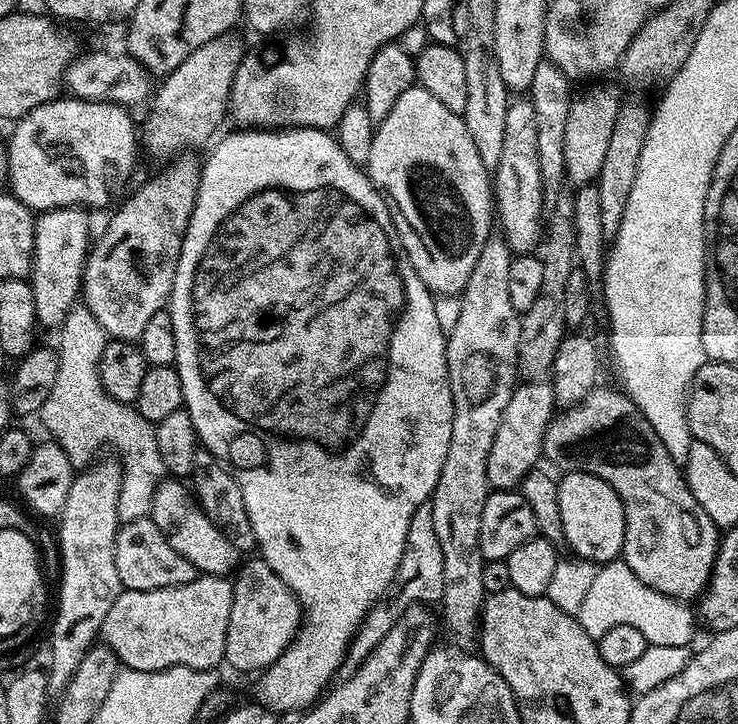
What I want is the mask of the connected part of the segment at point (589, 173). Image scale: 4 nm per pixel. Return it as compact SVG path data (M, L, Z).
M596 82L573 97L569 121L566 122L565 155L567 181L575 187L591 184L599 176L605 162L607 145L610 143L614 121L622 103L622 95L612 84Z

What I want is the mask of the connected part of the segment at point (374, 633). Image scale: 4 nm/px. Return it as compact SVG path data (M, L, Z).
M431 503L418 506L414 510L414 518L410 518L410 530L406 530L406 546L402 550L402 558L398 562L398 570L394 574L392 584L383 598L364 616L363 622L352 636L348 645L346 664L349 669L360 667L366 657L394 630L394 626L406 610L415 604L436 606L440 604L442 590L446 586L446 574L442 563L442 546L438 542L438 533L434 531L434 514Z

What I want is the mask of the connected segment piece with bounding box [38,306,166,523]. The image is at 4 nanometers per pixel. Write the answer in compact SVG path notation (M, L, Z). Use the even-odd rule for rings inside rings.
M88 307L70 309L58 329L58 335L60 348L55 349L58 378L54 378L54 387L50 389L46 402L42 402L38 420L52 435L49 437L66 450L66 458L70 458L73 469L87 468L109 444L113 448L109 449L124 466L122 490L118 494L121 523L145 519L151 513L156 488L166 476L162 454L158 454L156 425L142 418L135 406L118 402L106 394L100 377L100 363L102 350L106 350L110 338Z

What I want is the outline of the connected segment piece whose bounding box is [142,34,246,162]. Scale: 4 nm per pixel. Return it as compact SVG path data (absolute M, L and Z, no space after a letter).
M227 34L206 42L206 46L198 46L198 50L194 50L194 54L190 54L190 58L182 62L182 66L178 66L159 81L150 100L152 109L149 110L148 117L144 120L144 134L142 130L143 151L145 148L154 159L171 162L189 150L196 150L192 148L202 147L219 130L220 123L226 120L226 115L229 113L228 96L232 92L234 74L246 51L245 45L240 45L234 37L235 35Z

